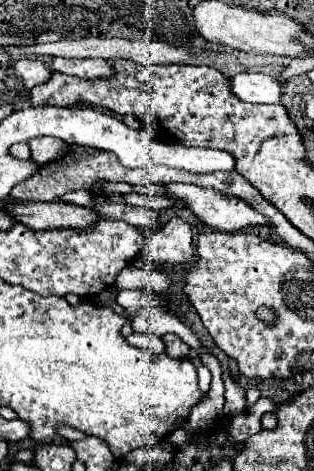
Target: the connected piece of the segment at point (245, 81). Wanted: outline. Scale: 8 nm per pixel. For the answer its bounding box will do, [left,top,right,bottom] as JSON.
[232,73,280,103]

